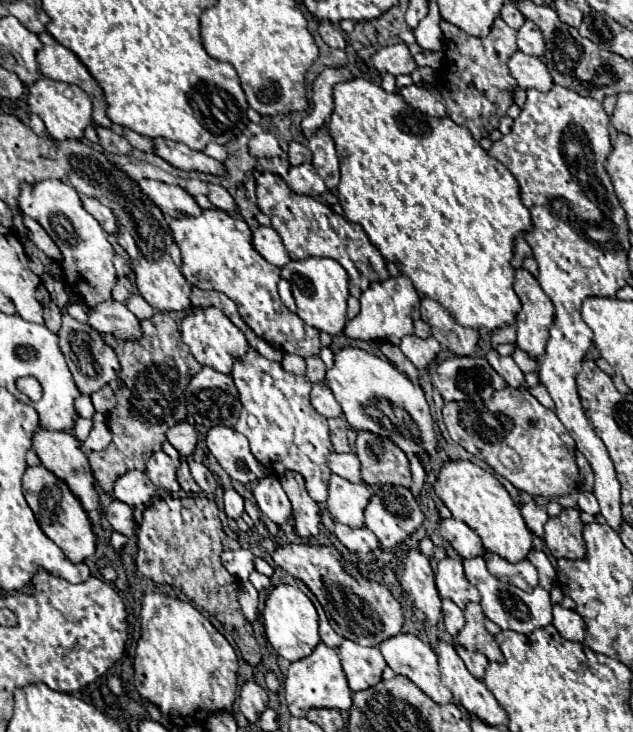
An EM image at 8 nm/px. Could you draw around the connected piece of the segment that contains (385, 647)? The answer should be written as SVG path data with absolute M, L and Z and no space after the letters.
M398 634L380 644L380 652L386 658L388 666L406 678L410 678L426 696L438 704L450 704L452 692L440 680L438 656L412 634Z

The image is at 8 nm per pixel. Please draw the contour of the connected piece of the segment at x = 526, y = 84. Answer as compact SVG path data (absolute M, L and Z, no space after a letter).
M516 52L510 58L508 68L510 68L510 74L516 78L516 82L522 90L536 88L540 92L548 92L554 86L550 72L540 58L528 56L524 52Z

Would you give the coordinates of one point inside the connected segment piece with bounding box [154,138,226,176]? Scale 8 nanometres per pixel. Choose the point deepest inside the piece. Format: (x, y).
(179, 155)

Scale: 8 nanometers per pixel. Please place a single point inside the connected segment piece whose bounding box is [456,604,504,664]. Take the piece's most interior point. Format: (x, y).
(474, 637)

